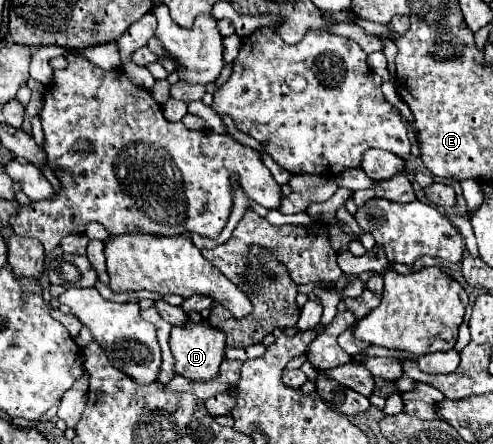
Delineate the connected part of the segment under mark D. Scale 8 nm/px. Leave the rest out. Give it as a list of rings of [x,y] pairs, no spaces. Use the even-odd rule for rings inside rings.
[[[207,322],[187,324],[187,330],[171,330],[169,346],[175,358],[175,374],[185,376],[189,380],[211,380],[219,376],[219,366],[225,358],[225,338],[221,332],[211,330]]]

